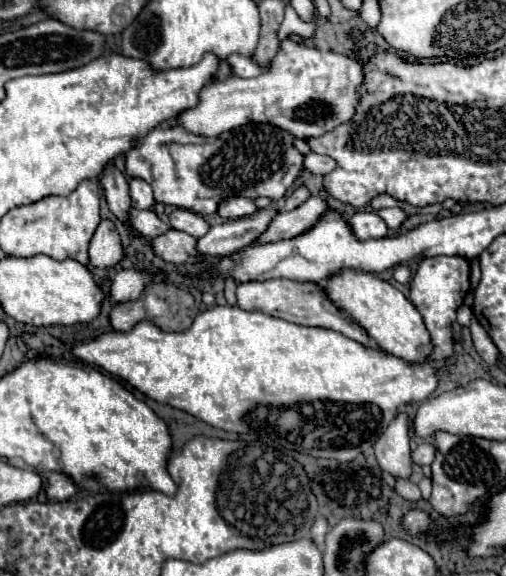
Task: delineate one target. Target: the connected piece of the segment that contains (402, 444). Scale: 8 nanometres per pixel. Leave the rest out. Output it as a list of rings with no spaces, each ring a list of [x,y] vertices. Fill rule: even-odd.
[[[399,411],[373,445],[379,467],[391,473],[393,477],[407,479],[411,475],[409,429],[411,429],[411,417],[405,411]]]

